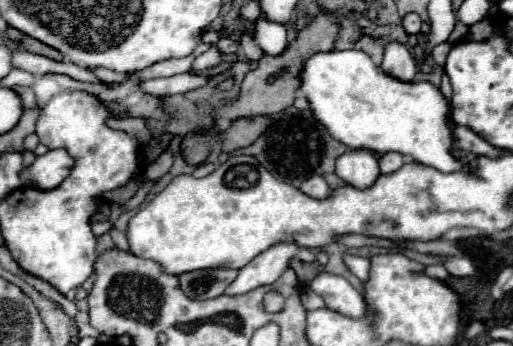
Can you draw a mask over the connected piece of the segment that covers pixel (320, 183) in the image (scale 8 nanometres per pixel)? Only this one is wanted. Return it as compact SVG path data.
M314 175L314 177L306 179L302 183L300 191L306 193L308 197L314 197L314 199L326 199L326 197L330 197L330 187L324 181L324 177L320 177L320 175Z

